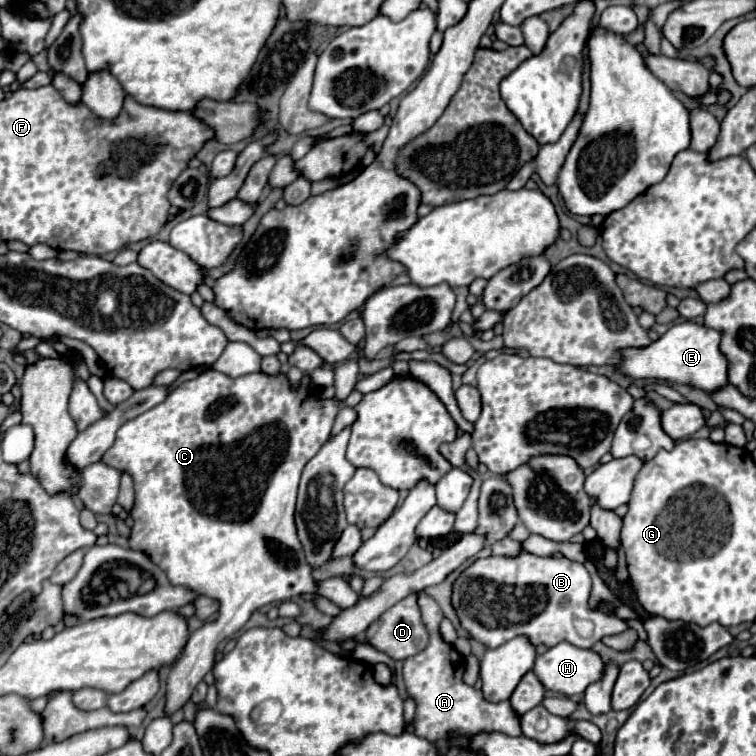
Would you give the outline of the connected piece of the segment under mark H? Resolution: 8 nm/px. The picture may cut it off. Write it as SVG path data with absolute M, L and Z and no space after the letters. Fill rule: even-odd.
M567 641L559 643L555 647L549 647L543 655L539 655L535 659L535 665L533 665L533 673L537 675L537 679L543 683L543 687L547 691L563 693L567 697L579 695L579 693L583 693L587 689L587 685L599 681L601 675L603 675L603 669L605 669L605 663L601 661L601 657L595 651L575 647L575 645L567 643Z

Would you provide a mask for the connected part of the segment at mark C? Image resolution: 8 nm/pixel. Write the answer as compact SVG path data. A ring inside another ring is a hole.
M207 371L197 379L179 383L163 403L119 427L117 439L105 451L101 463L113 465L121 473L129 473L133 479L135 507L131 517L135 525L129 537L131 549L149 553L151 561L167 573L171 585L193 589L219 603L219 619L215 623L205 623L191 633L185 655L181 653L171 665L165 715L173 715L191 699L195 685L215 663L217 645L223 639L237 635L253 611L271 603L289 601L301 593L321 593L341 609L357 603L359 595L341 577L337 577L337 587L317 587L311 577L311 567L305 563L293 515L303 467L331 437L331 427L339 409L345 405L355 407L361 397L361 393L351 393L345 401L321 401L319 389L311 387L307 377L303 377L297 391L291 391L283 373L249 373L231 379L225 373Z

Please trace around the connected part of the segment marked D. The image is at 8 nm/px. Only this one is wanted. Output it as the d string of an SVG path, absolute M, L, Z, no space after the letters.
M411 593L409 597L401 599L397 605L389 607L377 621L373 621L367 627L365 635L367 635L367 643L371 647L375 647L377 651L387 653L395 661L403 661L403 659L407 659L411 655L417 655L419 651L423 651L427 647L429 635L427 635L427 629L425 629L425 625L421 621L421 611L419 611L419 605L417 605L417 595Z

